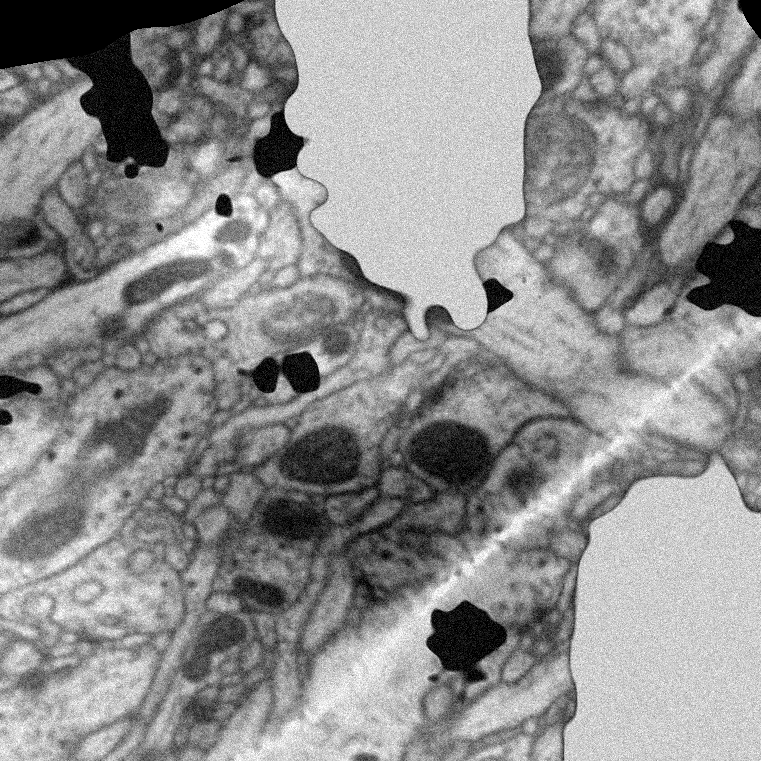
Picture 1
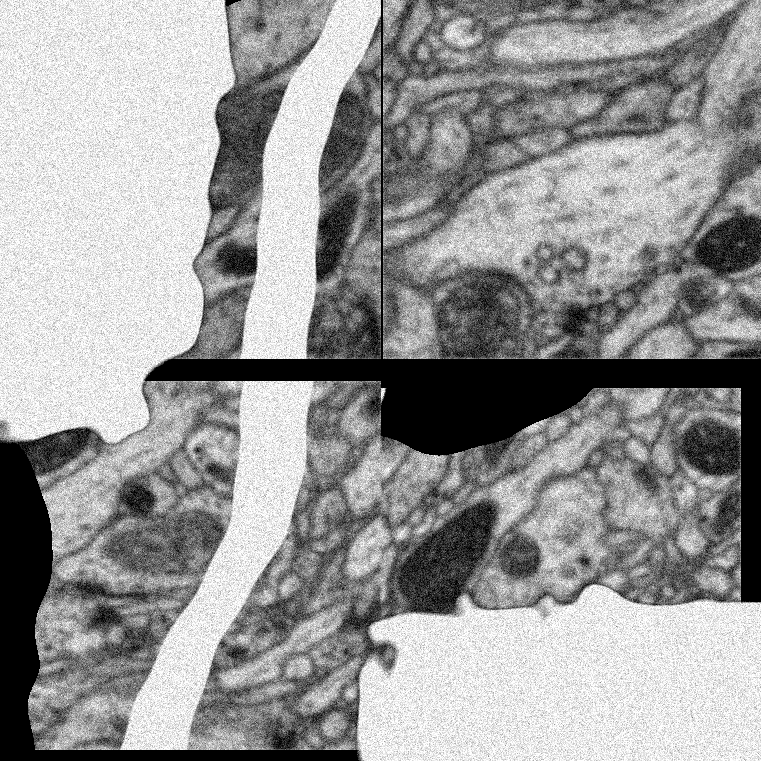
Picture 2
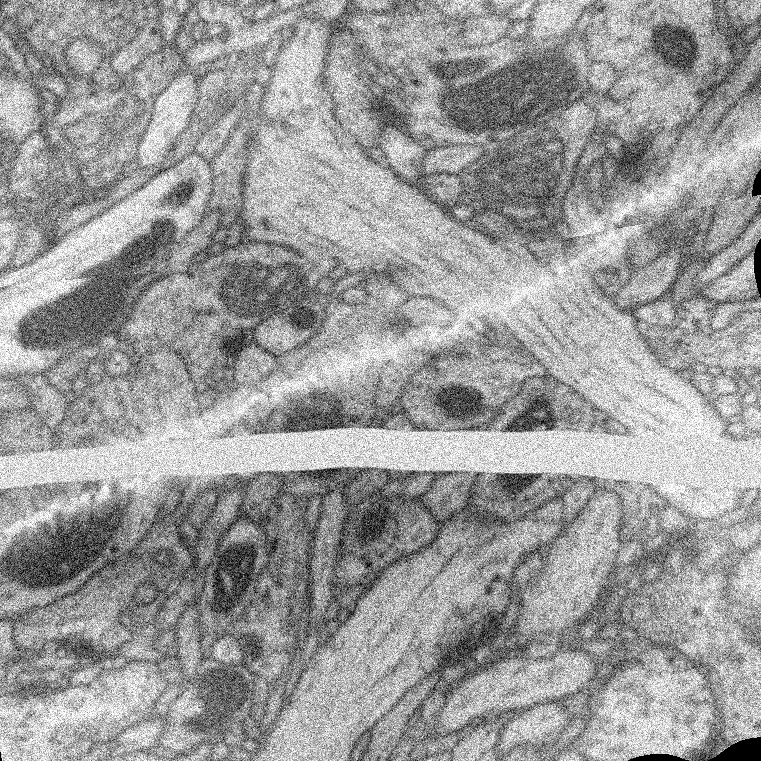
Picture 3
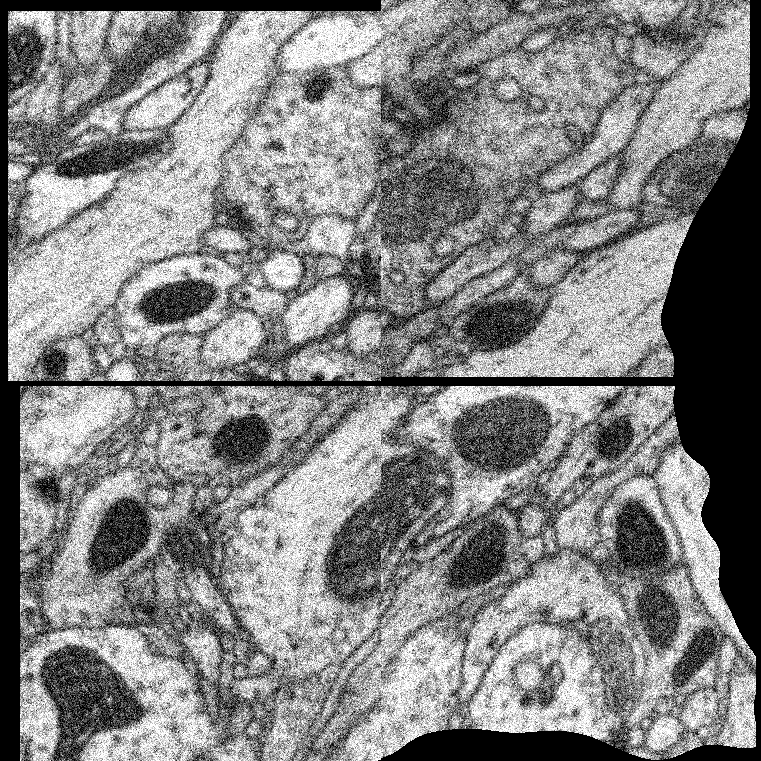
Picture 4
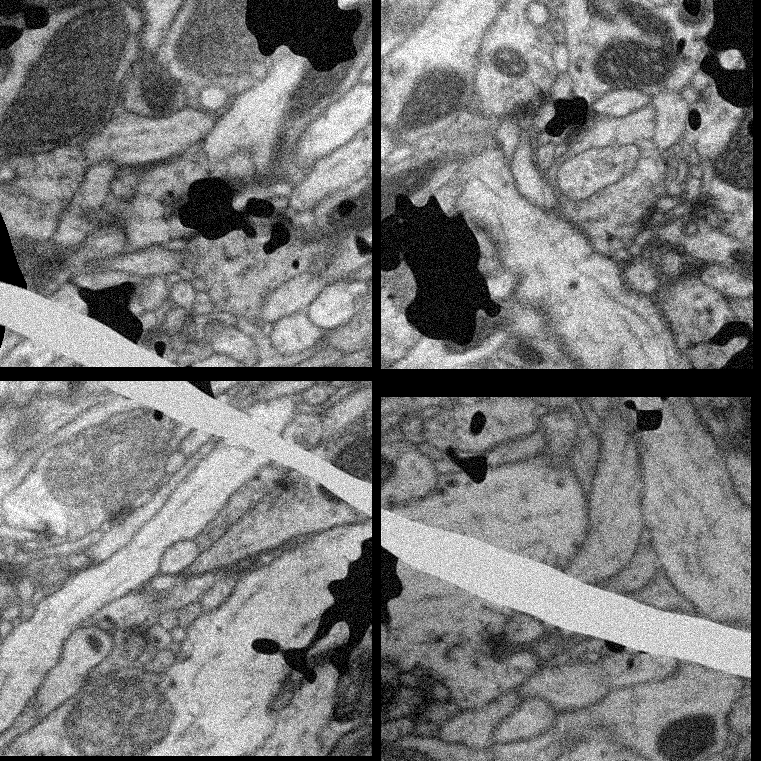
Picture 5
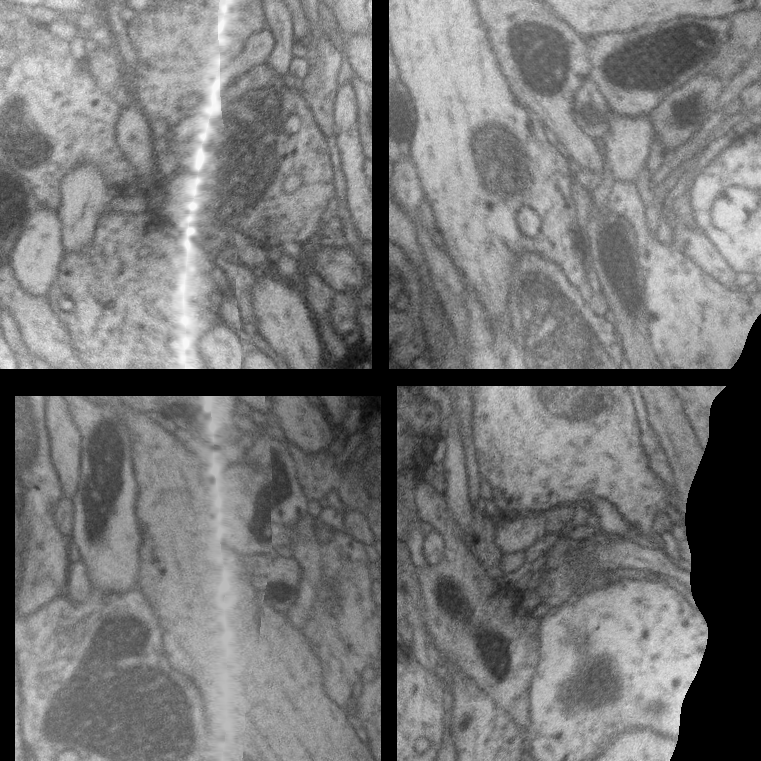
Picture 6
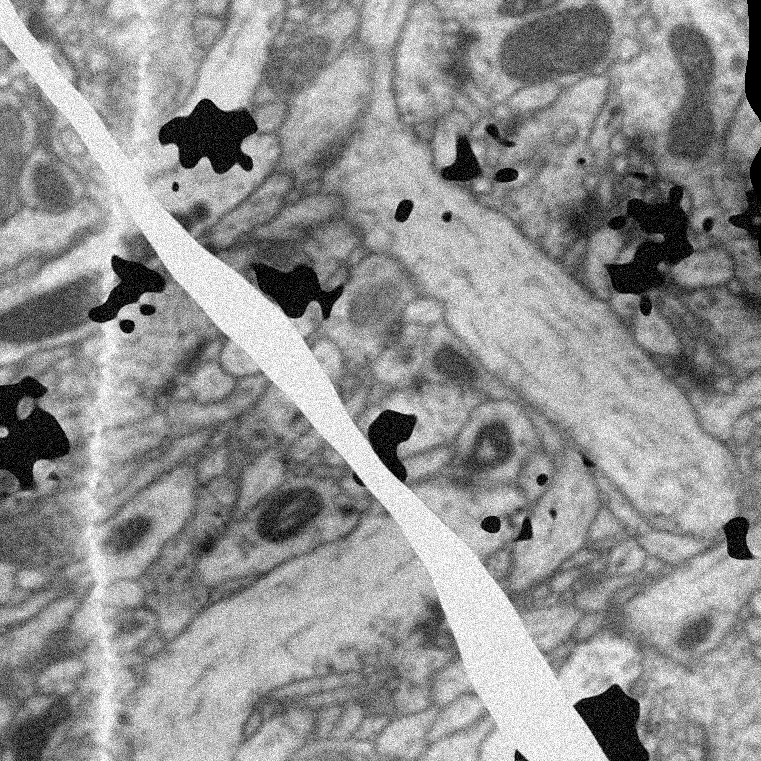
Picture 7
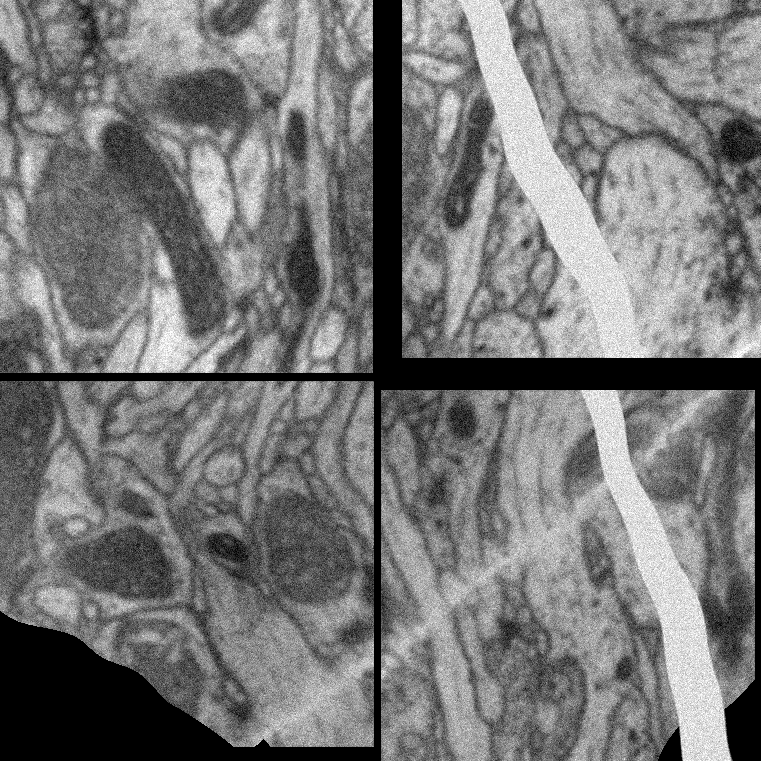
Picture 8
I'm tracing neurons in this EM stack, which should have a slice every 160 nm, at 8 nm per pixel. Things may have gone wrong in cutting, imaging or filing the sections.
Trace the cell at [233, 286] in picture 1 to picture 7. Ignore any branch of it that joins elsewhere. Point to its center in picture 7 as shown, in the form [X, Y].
[262, 207]

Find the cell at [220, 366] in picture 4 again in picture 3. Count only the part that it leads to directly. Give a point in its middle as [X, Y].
[253, 363]

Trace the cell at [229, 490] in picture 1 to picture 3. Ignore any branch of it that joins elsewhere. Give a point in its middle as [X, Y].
[260, 497]

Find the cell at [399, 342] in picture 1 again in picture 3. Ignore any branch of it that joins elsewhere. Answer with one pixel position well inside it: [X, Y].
[421, 310]

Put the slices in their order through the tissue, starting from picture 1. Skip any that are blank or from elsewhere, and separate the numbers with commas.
1, 3, 7, 5, 8, 2, 6, 4

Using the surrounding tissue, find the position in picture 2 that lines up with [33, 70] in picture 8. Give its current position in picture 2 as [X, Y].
[387, 468]

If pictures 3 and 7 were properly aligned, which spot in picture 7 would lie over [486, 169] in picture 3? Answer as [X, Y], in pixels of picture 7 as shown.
[515, 134]

